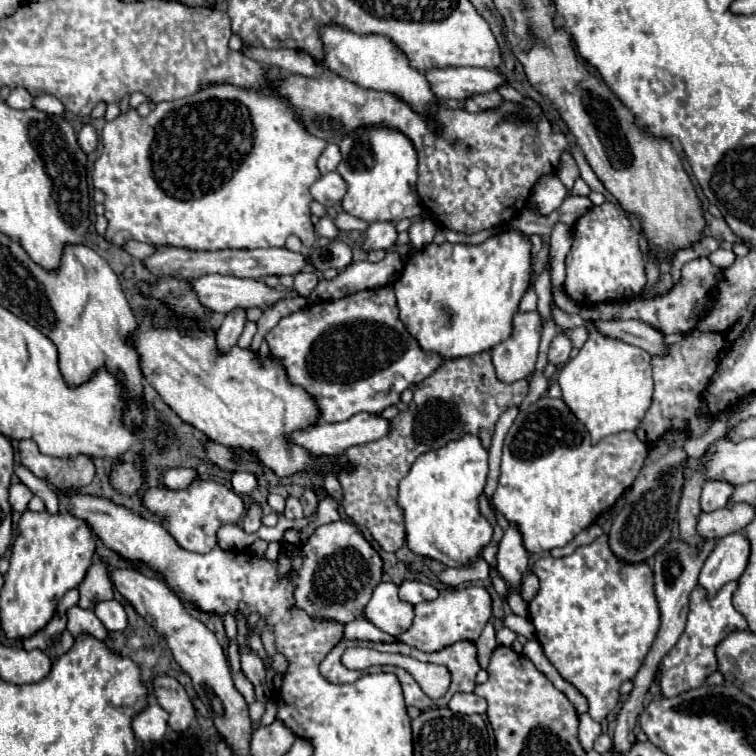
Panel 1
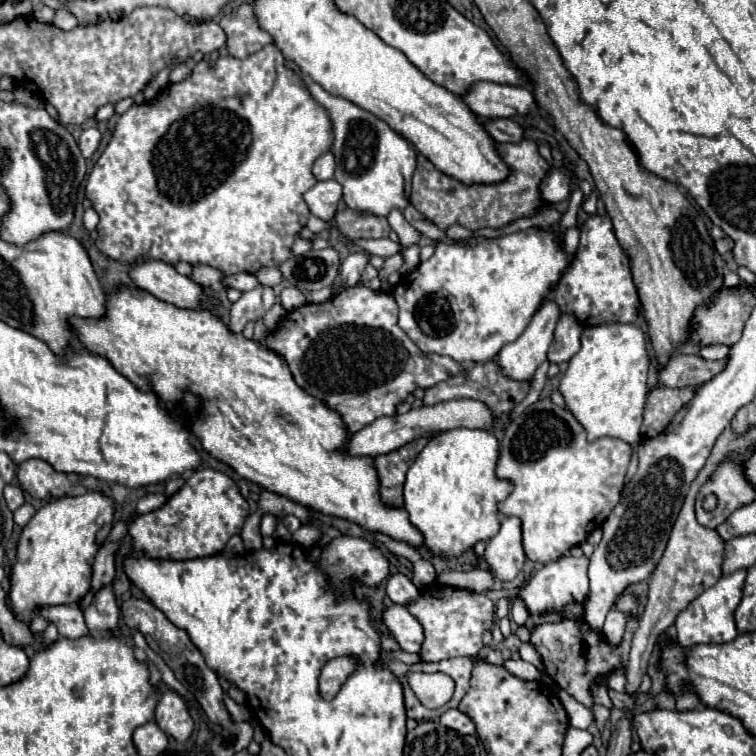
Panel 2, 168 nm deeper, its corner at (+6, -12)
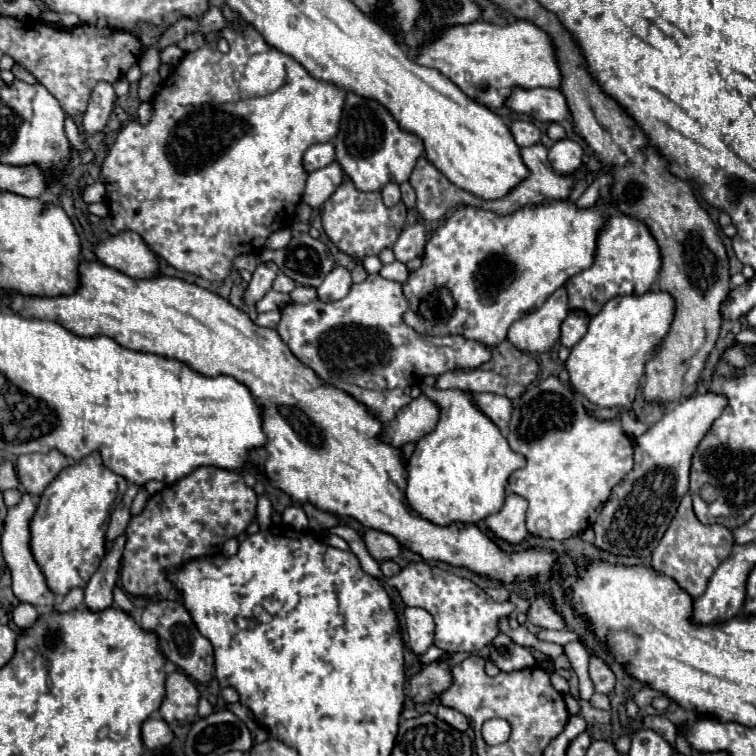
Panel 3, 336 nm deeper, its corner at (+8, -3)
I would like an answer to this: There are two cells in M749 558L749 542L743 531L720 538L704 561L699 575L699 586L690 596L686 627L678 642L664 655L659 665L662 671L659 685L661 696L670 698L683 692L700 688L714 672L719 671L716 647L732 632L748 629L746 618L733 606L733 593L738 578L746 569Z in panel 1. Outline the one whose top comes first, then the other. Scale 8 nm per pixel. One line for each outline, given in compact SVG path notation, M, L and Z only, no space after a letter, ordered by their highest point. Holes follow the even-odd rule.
M743 531L720 538L704 561L699 575L699 586L704 588L708 598L722 589L728 582L737 581L749 558L749 542Z
M738 581L728 582L712 598L708 598L704 588L700 586L692 591L684 632L659 665L662 671L659 681L661 696L670 698L693 688L700 688L707 683L711 674L719 671L716 656L718 644L732 632L748 629L746 618L733 606L733 593L737 586Z

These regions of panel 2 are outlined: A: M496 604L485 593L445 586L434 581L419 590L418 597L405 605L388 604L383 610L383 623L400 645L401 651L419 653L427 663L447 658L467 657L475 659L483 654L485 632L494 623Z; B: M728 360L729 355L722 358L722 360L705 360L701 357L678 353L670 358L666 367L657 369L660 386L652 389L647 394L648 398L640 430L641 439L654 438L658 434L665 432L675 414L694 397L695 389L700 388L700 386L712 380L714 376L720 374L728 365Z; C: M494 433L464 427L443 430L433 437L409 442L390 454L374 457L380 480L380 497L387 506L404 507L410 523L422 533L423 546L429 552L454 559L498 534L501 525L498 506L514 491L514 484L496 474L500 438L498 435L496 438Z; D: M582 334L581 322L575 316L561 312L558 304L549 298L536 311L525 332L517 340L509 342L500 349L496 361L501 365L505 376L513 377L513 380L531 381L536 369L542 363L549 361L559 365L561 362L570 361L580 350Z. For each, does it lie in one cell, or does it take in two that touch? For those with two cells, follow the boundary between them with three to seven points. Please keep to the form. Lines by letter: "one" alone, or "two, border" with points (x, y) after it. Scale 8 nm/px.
A: two, border (405, 605), (406, 609), (417, 619), (423, 630), (424, 639), (419, 653)
B: two, border (660, 386), (673, 388), (689, 386), (694, 389)
C: two, border (431, 437), (417, 453), (405, 473), (402, 488), (403, 506)
D: two, border (563, 313), (556, 322), (553, 339), (546, 355), (547, 360)

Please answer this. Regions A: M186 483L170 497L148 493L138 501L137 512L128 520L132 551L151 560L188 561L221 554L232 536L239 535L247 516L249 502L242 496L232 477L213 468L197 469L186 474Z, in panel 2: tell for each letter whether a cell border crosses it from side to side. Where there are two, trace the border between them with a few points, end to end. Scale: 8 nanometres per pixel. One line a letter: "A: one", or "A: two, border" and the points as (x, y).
A: two, border (167, 497), (157, 508), (145, 513), (136, 514)

